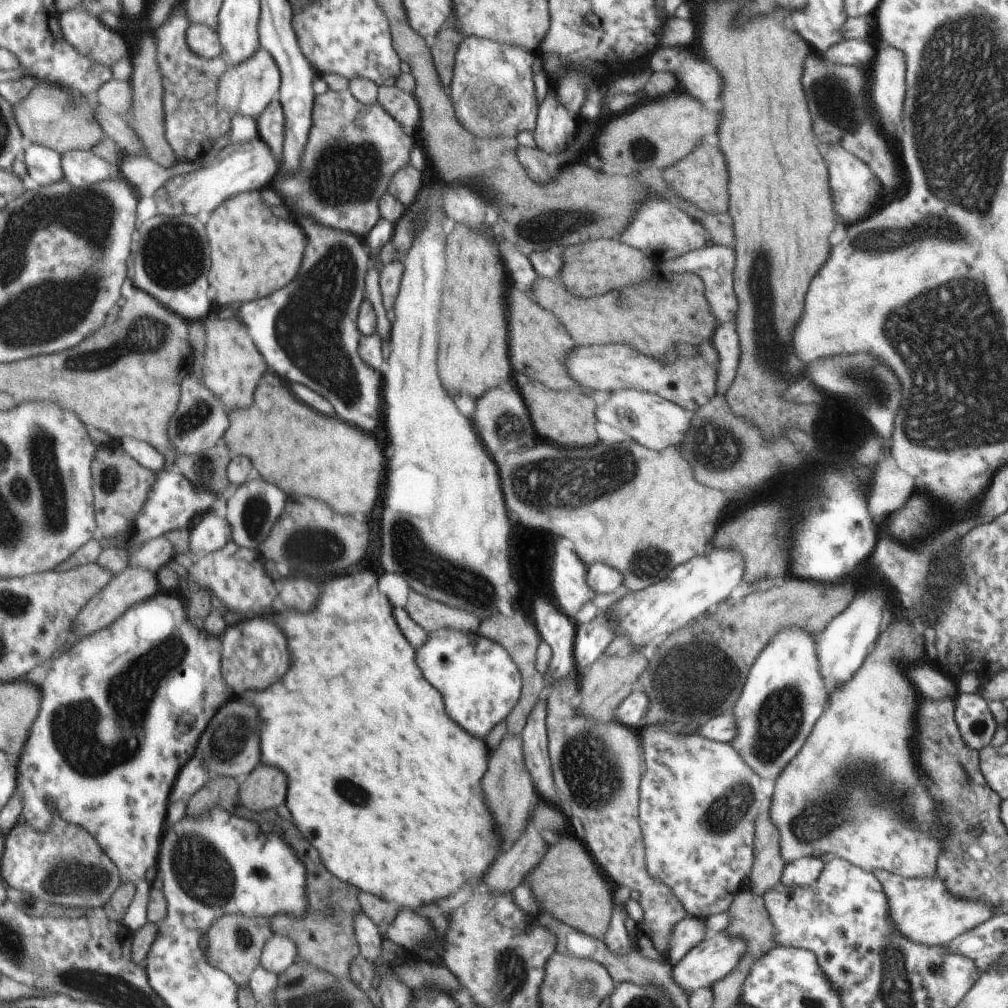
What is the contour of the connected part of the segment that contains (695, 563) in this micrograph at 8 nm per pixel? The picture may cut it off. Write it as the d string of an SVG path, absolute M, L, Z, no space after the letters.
M730 548L692 557L664 580L636 592L630 591L610 608L617 620L615 636L626 634L631 641L630 648L648 646L651 649L706 612L714 611L730 597L730 592L744 579L745 573L744 558Z

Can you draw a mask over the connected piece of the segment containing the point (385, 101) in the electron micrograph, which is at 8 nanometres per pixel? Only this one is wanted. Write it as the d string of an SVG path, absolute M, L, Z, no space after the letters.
M396 85L380 88L377 92L377 102L407 129L414 130L421 119L421 110L413 94L404 92Z

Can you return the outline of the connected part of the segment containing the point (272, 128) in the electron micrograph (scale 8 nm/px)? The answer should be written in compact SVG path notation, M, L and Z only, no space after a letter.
M280 99L272 101L272 104L258 117L258 132L273 148L277 159L284 166L287 141L287 114Z

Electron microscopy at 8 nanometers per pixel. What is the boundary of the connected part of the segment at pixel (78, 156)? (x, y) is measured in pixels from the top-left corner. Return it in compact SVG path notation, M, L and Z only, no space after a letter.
M74 149L66 153L64 165L66 180L79 188L104 184L119 174L116 166L91 150Z

